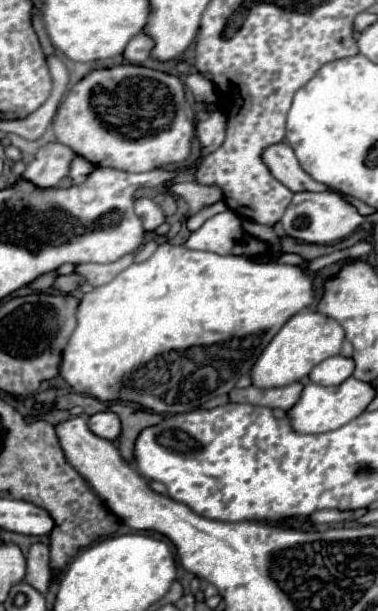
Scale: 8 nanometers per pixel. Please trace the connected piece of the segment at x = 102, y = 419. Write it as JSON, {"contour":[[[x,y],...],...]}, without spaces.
{"contour":[[[112,411],[94,413],[88,419],[88,427],[90,427],[92,433],[96,433],[98,437],[104,437],[108,441],[116,441],[116,437],[120,435],[120,419]]]}

